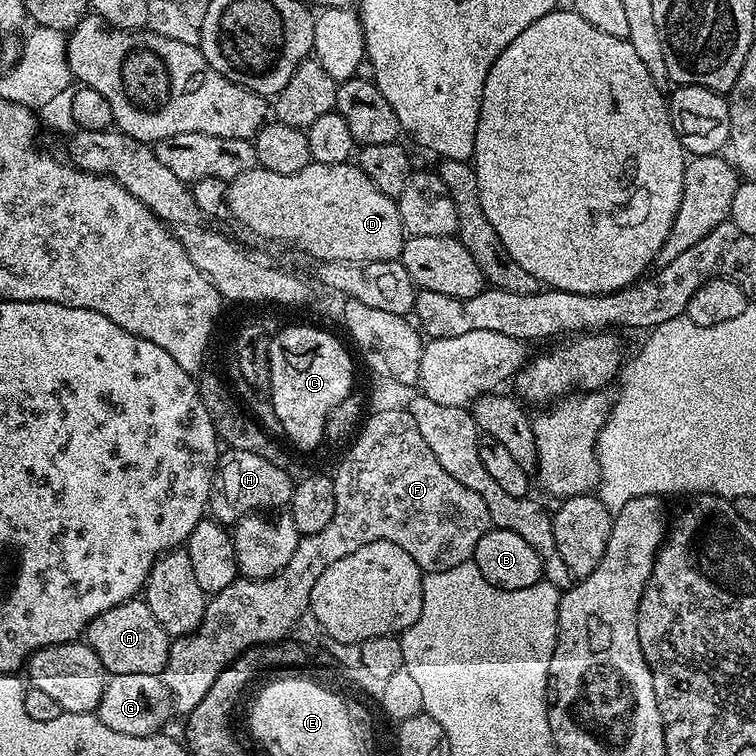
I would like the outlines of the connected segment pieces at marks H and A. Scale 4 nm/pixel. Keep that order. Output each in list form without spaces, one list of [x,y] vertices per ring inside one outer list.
[[[228,448],[221,451],[216,461],[216,476],[212,479],[212,489],[208,499],[208,512],[211,519],[225,526],[235,526],[237,522],[247,516],[260,514],[265,510],[280,510],[291,505],[294,480],[293,477],[288,477],[288,474],[290,474],[288,468],[274,466],[266,458],[258,454],[250,454],[250,450]]]
[[[133,598],[106,610],[88,624],[86,643],[98,654],[105,673],[154,674],[159,677],[168,661],[170,637],[150,614],[150,606],[143,598]]]

